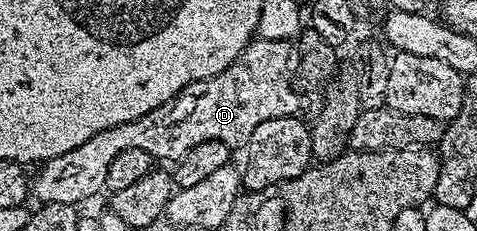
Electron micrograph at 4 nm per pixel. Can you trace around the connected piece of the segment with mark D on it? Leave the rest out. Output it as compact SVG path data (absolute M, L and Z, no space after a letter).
M253 39L249 45L244 48L242 51L242 55L238 55L238 59L234 59L234 63L230 63L230 67L226 67L226 71L218 71L218 75L214 75L210 79L202 79L201 81L195 81L194 83L190 83L180 94L176 97L173 97L172 100L167 101L166 103L162 103L162 107L154 107L154 111L150 111L146 115L142 115L138 119L134 119L130 123L118 123L118 127L110 127L109 129L103 129L102 131L98 131L95 133L90 139L86 139L86 143L82 143L82 147L74 147L74 151L66 151L66 155L58 155L54 159L50 159L49 161L43 162L39 166L40 174L37 177L34 177L34 197L37 197L37 202L49 205L50 203L66 203L67 205L79 206L81 204L80 201L84 201L87 197L92 197L96 192L101 192L104 189L104 184L106 183L106 171L110 171L110 163L114 163L114 158L117 155L122 155L122 151L130 151L133 149L134 151L146 151L146 155L150 155L157 162L160 163L168 163L164 161L169 161L169 163L175 163L180 160L181 157L185 157L190 151L194 151L194 147L198 147L198 143L206 143L207 141L221 141L222 143L226 143L230 147L236 147L236 145L240 145L240 147L247 146L248 140L250 139L250 135L254 131L254 127L258 127L258 123L266 123L266 119L282 119L283 117L294 117L297 116L301 112L300 110L300 93L296 90L296 85L292 80L297 80L298 77L298 66L296 63L296 47L292 41L279 41L278 39Z

